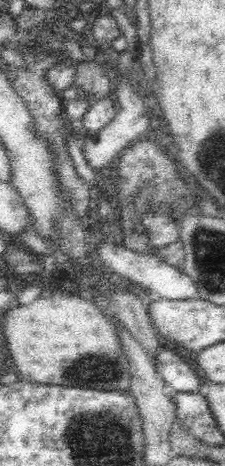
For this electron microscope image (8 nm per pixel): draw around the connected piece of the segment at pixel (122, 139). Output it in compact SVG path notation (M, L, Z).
M127 75L119 77L118 89L113 91L113 97L120 107L118 115L106 127L95 132L84 133L81 136L81 150L84 159L93 171L102 171L110 167L114 161L119 159L128 143L144 135L150 127L150 115L147 114L141 98L133 90L131 79Z

